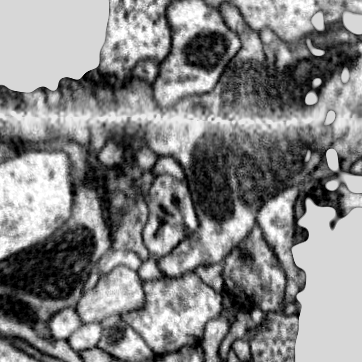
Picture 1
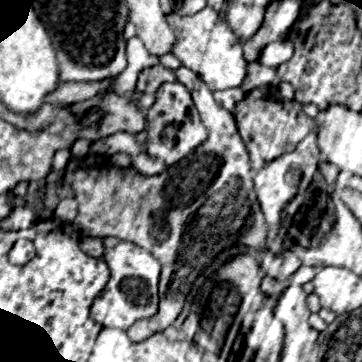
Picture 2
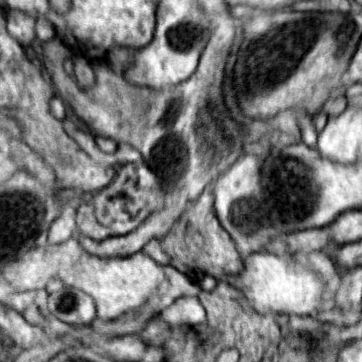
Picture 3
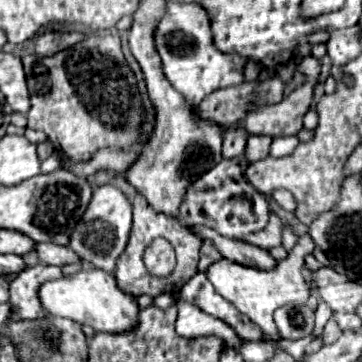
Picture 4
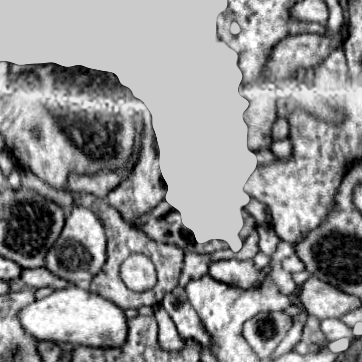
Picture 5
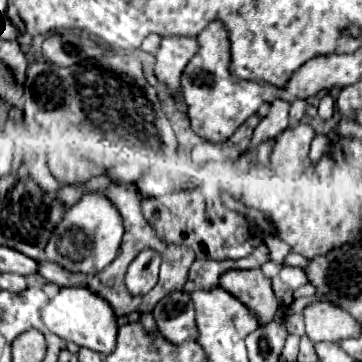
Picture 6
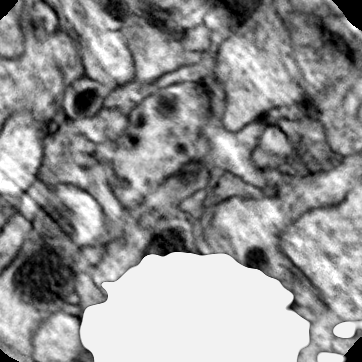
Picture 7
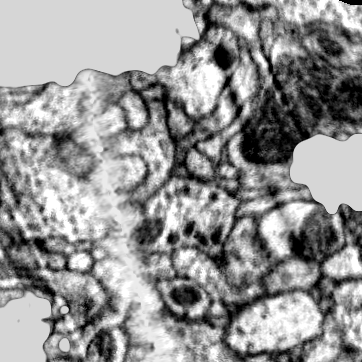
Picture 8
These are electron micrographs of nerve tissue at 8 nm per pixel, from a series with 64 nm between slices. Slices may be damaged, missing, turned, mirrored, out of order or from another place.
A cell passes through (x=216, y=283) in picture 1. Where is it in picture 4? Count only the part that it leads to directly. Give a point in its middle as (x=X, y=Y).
(x=208, y=254)

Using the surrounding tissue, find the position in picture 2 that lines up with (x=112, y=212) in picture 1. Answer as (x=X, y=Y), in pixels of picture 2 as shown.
(x=116, y=91)

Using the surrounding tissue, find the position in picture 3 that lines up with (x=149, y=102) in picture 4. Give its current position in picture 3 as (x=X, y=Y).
(x=213, y=88)

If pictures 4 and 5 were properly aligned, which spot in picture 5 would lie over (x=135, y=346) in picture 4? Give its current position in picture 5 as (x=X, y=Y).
(x=117, y=354)

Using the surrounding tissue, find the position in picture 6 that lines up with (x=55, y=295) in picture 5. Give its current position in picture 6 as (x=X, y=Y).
(x=63, y=290)

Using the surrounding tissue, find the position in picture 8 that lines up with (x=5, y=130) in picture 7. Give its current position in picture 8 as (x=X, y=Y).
(x=262, y=348)

